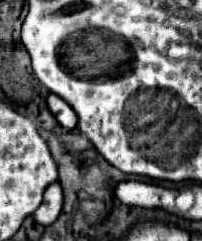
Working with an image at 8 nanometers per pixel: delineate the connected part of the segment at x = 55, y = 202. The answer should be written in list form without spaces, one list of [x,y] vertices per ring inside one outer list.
[[[52,183],[46,193],[44,193],[44,201],[42,205],[36,209],[34,213],[34,219],[40,223],[40,225],[52,225],[60,211],[62,211],[62,203],[64,203],[64,195],[62,195],[62,187],[60,183]]]

